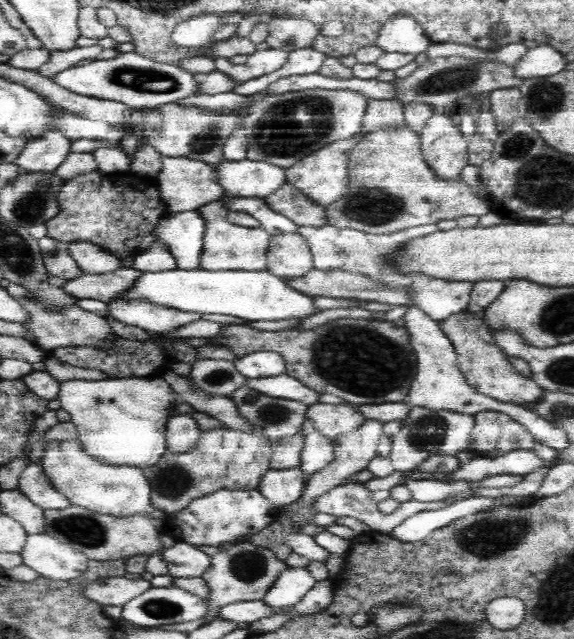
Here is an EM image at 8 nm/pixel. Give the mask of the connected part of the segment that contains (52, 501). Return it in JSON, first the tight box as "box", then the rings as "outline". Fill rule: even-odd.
{"box":[17,464,71,511],"outline":[[[38,464],[25,467],[20,473],[17,489],[18,493],[44,511],[48,511],[48,509],[50,511],[52,509],[66,509],[71,504],[67,499],[62,498],[62,495],[52,490],[52,486],[44,478]]]}

